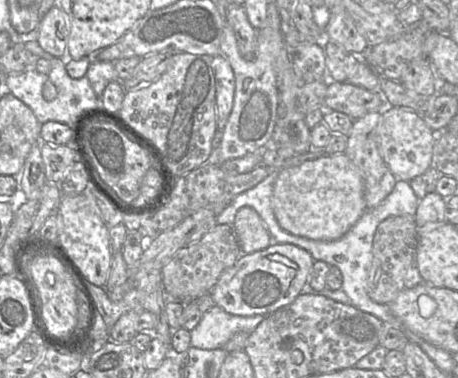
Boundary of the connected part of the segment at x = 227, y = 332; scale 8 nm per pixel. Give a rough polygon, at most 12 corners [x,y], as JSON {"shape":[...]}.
{"shape":[[214,305],[190,331],[191,347],[223,348],[267,315],[239,316]]}

